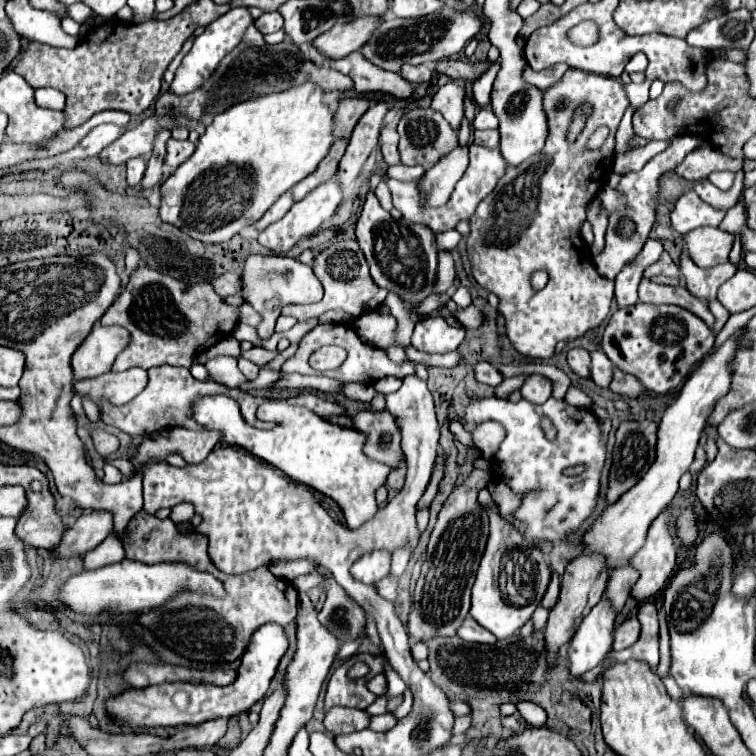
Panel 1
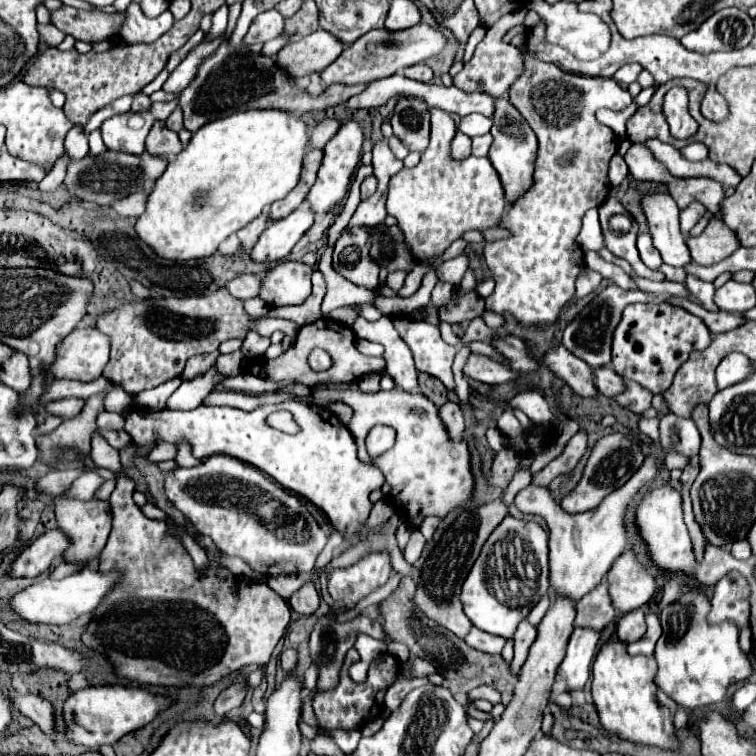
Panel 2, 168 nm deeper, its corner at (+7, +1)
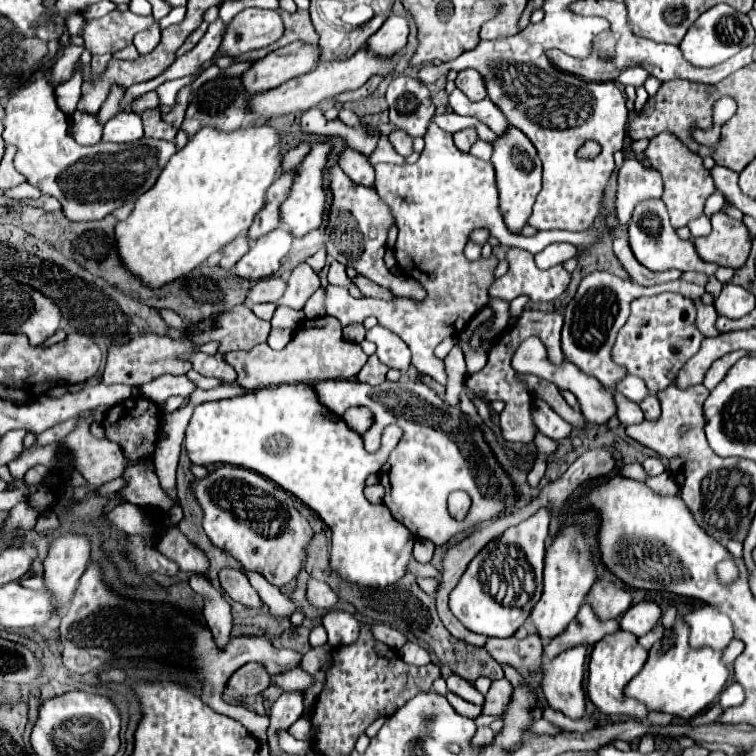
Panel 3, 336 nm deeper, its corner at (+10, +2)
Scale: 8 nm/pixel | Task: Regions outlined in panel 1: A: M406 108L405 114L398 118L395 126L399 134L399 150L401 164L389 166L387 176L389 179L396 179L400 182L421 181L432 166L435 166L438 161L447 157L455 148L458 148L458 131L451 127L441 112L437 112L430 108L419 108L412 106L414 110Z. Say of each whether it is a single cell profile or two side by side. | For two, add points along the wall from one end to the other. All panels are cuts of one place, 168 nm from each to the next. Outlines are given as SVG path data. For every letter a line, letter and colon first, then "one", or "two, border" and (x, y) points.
A: two, border (401, 164), (419, 164), (426, 171)

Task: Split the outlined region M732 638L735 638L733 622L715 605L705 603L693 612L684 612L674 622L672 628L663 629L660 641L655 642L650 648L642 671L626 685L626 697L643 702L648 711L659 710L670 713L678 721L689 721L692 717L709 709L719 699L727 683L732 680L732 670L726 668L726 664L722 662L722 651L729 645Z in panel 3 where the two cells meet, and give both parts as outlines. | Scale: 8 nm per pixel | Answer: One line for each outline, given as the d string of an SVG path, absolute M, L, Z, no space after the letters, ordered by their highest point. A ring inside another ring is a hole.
M705 603L693 612L682 614L690 625L690 647L725 650L734 636L733 622L713 604Z
M680 615L672 628L663 629L660 641L650 648L642 671L626 685L626 697L643 702L648 711L670 713L682 722L687 722L709 709L732 680L732 670L726 668L726 664L722 662L723 650L690 647L689 637L690 625Z

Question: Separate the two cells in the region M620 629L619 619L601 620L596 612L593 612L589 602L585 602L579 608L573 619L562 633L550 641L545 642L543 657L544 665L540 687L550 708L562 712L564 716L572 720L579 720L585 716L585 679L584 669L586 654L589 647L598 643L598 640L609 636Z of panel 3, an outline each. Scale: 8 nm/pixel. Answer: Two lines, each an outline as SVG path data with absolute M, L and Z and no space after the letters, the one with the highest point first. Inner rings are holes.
M585 602L566 629L545 642L543 657L544 659L554 658L563 650L569 650L579 644L592 647L593 644L598 643L598 640L617 632L618 629L620 629L619 619L601 620L596 612L593 612L590 603Z
M579 644L569 650L563 650L558 656L544 659L543 675L540 687L550 708L562 712L564 716L572 720L579 720L585 716L585 679L584 669L586 654L589 646Z

